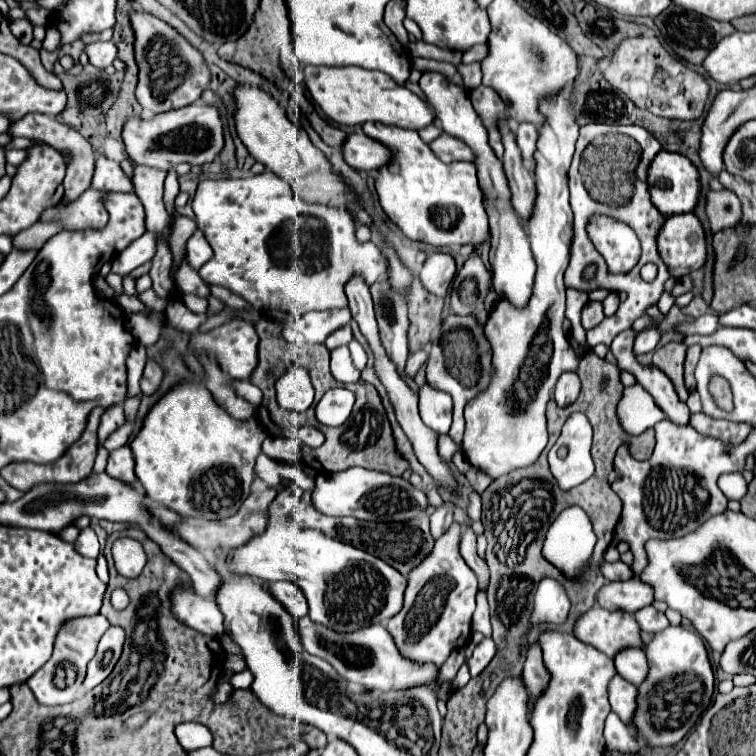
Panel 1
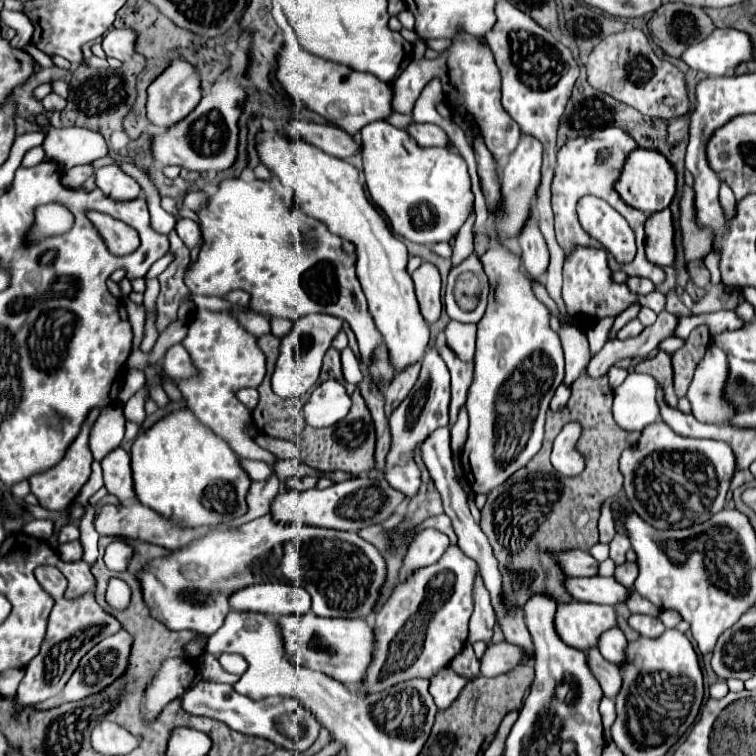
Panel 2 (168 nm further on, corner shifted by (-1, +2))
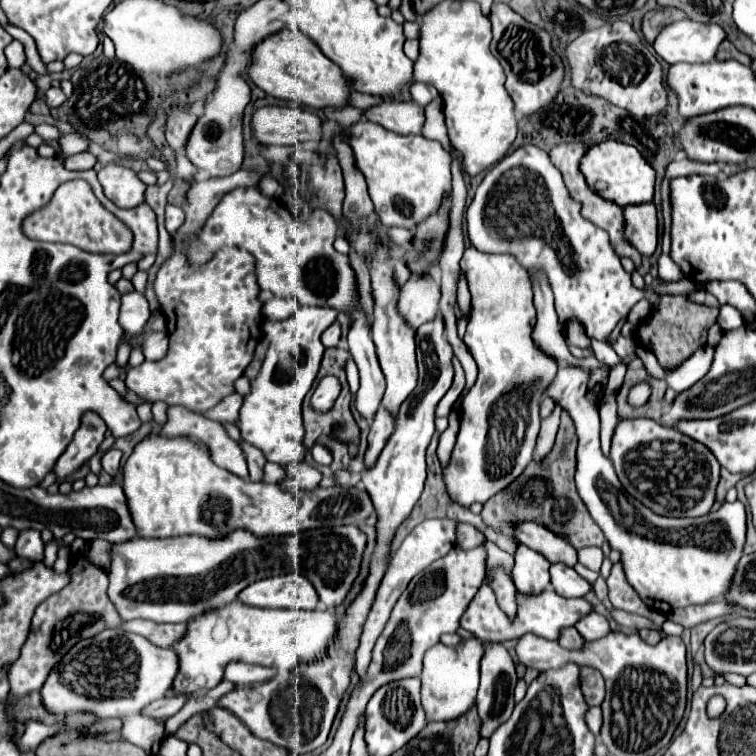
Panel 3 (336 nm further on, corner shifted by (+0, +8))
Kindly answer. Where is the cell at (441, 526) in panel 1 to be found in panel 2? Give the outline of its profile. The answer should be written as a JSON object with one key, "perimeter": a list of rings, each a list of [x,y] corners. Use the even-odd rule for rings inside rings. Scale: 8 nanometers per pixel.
{"perimeter":[[[429,528],[425,532],[419,532],[407,548],[407,554],[403,558],[403,566],[399,570],[397,584],[405,582],[405,578],[409,574],[413,574],[413,570],[435,564],[447,548],[449,548],[449,538],[445,534],[441,534],[433,528]]]}

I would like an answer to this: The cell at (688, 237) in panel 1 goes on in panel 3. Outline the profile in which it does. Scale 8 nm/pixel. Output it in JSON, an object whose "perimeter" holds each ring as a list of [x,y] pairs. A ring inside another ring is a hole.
{"perimeter":[[[652,202],[624,208],[628,242],[642,254],[652,256],[658,246],[658,210]]]}

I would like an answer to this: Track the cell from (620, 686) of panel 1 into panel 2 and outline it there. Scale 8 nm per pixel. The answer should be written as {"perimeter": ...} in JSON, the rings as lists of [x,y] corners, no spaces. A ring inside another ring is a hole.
{"perimeter":[[[597,648],[585,650],[585,656],[587,656],[587,666],[593,672],[593,676],[597,678],[597,682],[601,684],[603,694],[609,698],[615,698],[617,690],[621,688],[621,672],[617,670],[617,666],[607,662],[605,658],[601,658]]]}

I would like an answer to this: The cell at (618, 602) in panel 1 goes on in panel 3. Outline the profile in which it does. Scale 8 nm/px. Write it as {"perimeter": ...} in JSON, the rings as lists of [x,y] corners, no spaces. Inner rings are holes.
{"perimeter":[[[566,564],[550,566],[550,582],[560,596],[586,596],[592,592],[592,584]]]}

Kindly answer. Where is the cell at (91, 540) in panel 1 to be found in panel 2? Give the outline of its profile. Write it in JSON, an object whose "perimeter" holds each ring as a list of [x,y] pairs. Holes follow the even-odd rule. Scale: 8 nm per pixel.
{"perimeter":[[[79,540],[59,546],[59,558],[63,562],[75,562],[75,560],[81,560],[81,556],[83,556],[83,548],[81,548]]]}

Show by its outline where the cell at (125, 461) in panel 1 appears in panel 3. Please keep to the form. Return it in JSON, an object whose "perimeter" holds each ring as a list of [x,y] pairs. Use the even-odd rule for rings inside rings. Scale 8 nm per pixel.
{"perimeter":[[[112,448],[112,450],[108,450],[108,452],[102,456],[102,468],[104,468],[104,472],[108,472],[112,478],[118,474],[120,462],[122,462],[122,450],[118,450],[118,448]]]}

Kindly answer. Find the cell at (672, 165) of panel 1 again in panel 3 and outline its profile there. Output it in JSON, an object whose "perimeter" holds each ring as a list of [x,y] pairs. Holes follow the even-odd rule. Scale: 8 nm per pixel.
{"perimeter":[[[606,140],[602,144],[588,148],[588,152],[580,162],[580,170],[594,192],[600,192],[602,198],[612,200],[620,206],[644,204],[644,202],[652,202],[654,198],[656,170],[634,146],[624,144],[620,140]]]}

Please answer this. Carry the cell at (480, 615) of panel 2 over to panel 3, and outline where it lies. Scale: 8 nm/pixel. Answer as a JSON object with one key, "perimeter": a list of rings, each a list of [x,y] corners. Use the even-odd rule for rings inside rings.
{"perimeter":[[[484,642],[484,656],[480,662],[480,690],[478,690],[478,698],[476,698],[476,706],[478,706],[478,714],[482,718],[482,730],[480,734],[484,738],[490,738],[490,734],[508,720],[508,716],[512,714],[514,708],[514,686],[516,686],[516,664],[512,660],[512,656],[506,652],[506,648],[502,644],[492,644],[492,642]]]}

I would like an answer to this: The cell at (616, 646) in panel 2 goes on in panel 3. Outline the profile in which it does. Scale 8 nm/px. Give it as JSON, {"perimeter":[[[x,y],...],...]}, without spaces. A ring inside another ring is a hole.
{"perimeter":[[[596,612],[584,616],[584,618],[576,624],[576,628],[578,628],[578,632],[584,636],[584,640],[588,640],[588,642],[590,642],[590,640],[600,640],[600,638],[608,636],[608,632],[612,632],[608,618],[606,618],[606,616],[600,616],[600,614],[596,614]]]}

